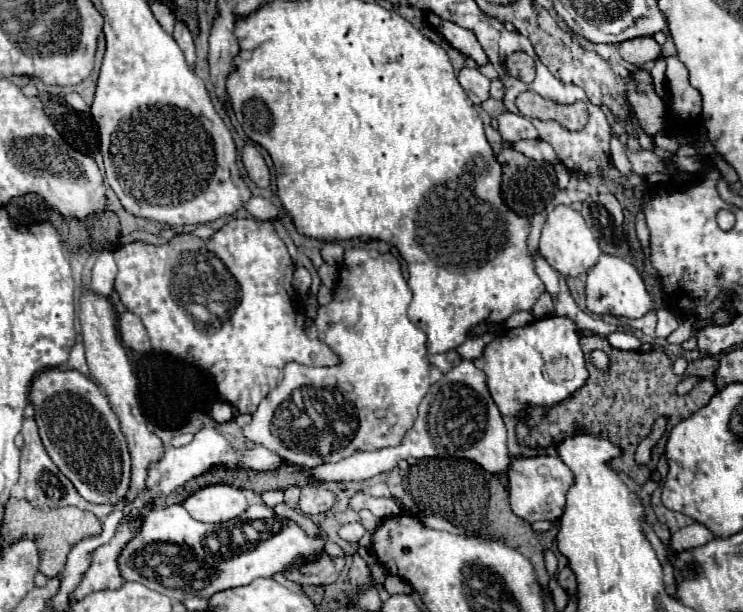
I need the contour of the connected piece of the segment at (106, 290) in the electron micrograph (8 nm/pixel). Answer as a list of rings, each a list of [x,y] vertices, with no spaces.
[[[102,250],[96,264],[94,264],[94,270],[92,270],[90,288],[96,290],[98,294],[108,296],[112,292],[112,288],[114,288],[114,278],[116,278],[116,262],[112,258],[112,252]]]

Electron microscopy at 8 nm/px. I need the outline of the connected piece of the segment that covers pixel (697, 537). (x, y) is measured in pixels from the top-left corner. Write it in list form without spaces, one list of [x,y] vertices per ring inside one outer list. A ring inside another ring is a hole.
[[[690,524],[682,530],[678,530],[676,534],[672,534],[670,540],[670,548],[674,550],[686,550],[686,548],[694,548],[694,546],[702,546],[704,542],[708,542],[712,536],[712,532],[702,526],[702,524]]]

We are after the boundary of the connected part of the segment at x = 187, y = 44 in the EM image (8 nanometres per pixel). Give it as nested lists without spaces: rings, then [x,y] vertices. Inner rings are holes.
[[[176,20],[176,24],[174,24],[174,38],[176,38],[178,46],[182,48],[182,52],[186,56],[186,62],[192,66],[194,58],[196,58],[196,54],[194,54],[194,40],[192,40],[192,34],[190,34],[188,26],[184,22],[180,22],[180,20]]]

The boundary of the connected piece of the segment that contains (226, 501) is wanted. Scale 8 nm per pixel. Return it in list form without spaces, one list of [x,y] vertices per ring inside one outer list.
[[[226,484],[206,486],[194,492],[192,496],[188,496],[182,506],[188,510],[188,514],[194,520],[208,524],[222,524],[234,520],[240,514],[244,514],[248,508],[244,490]]]

